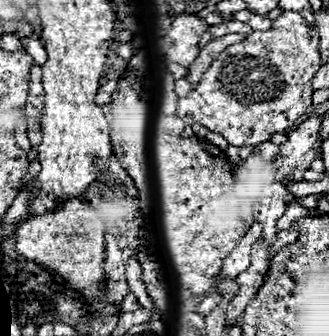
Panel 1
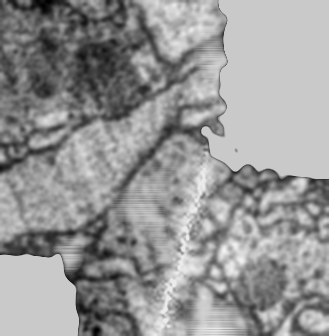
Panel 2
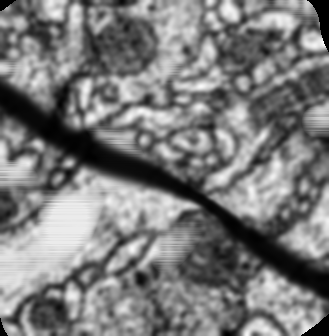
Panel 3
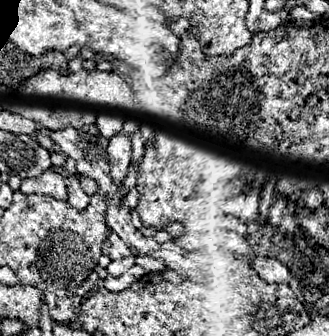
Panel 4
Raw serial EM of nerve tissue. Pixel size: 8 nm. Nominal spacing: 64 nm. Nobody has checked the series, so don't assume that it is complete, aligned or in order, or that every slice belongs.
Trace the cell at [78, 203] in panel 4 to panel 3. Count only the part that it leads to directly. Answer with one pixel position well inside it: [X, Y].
[215, 78]

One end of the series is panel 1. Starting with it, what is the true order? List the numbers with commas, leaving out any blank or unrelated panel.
1, 2, 3, 4

